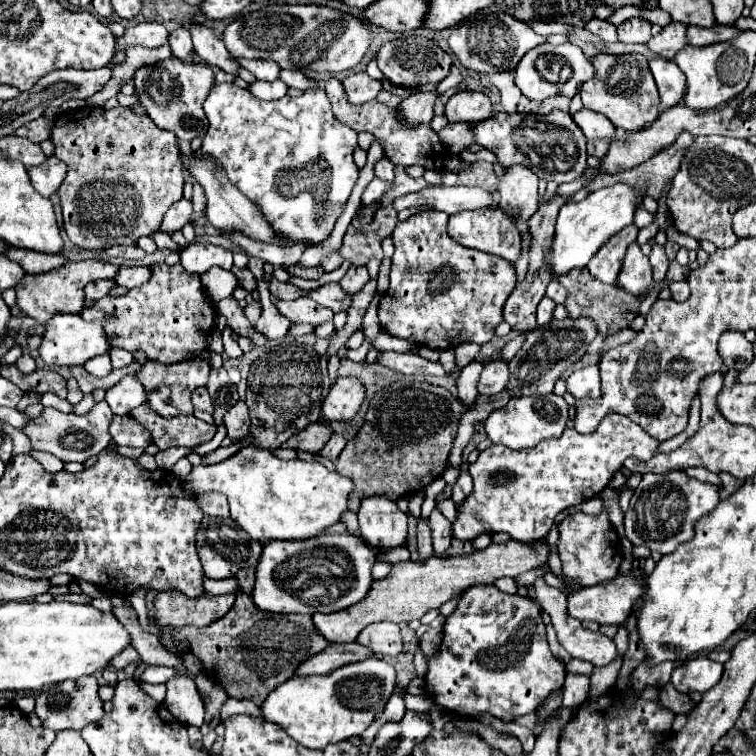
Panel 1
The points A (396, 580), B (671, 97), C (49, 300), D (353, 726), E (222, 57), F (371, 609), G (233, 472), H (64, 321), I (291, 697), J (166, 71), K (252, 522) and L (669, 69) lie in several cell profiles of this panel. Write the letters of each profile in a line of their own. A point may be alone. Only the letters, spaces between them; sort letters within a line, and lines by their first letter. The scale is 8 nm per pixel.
A F
B L
C
D I
E
G K
H
J

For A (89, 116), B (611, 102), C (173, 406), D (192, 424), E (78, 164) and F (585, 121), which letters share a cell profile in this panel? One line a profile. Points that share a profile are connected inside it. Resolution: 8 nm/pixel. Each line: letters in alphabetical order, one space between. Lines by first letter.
A E
B
C
D
F

